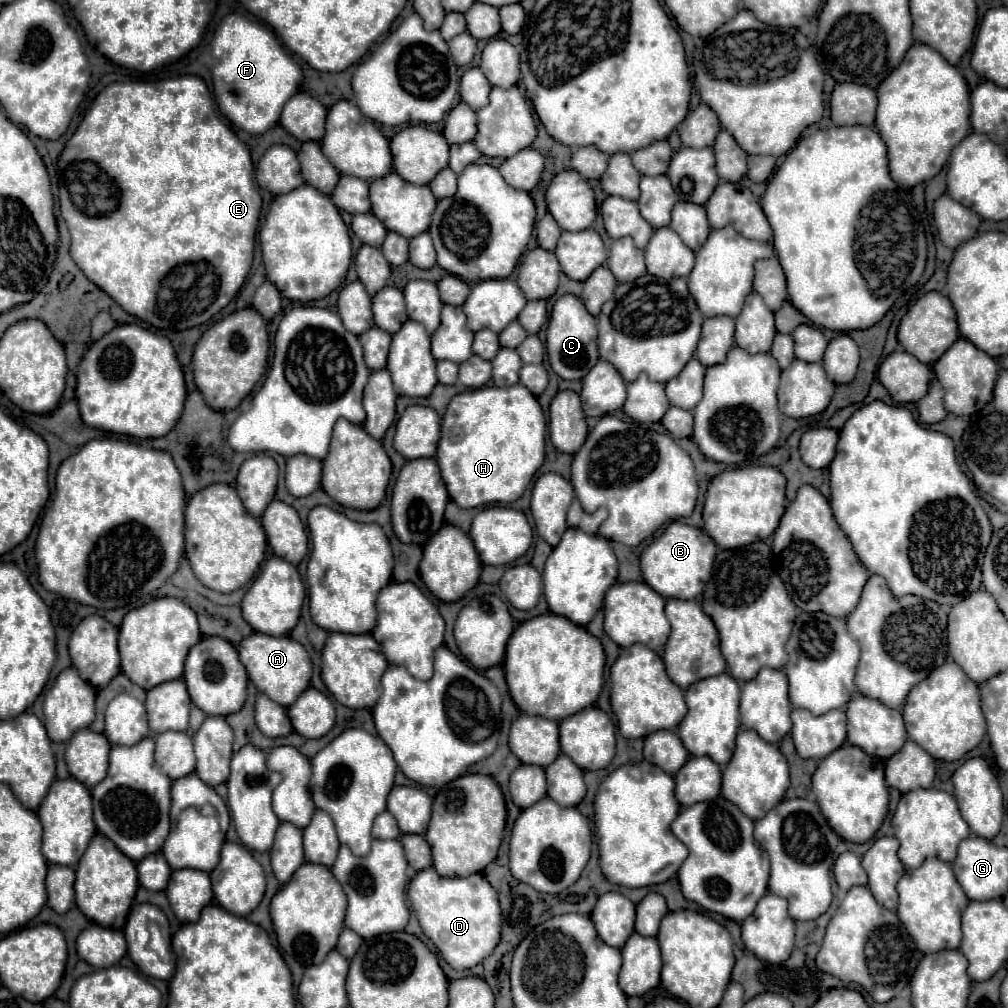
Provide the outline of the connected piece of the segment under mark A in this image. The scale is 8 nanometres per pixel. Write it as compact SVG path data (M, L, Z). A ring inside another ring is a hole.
M251 633L239 643L237 649L239 649L241 663L245 665L253 685L261 693L271 697L275 703L283 707L291 707L291 703L295 703L295 699L309 687L313 665L311 665L309 653L305 651L301 643L289 637L271 637L263 633Z

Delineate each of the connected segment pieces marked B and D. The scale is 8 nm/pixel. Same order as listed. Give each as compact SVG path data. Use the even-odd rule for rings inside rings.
M673 521L659 539L655 539L641 555L641 571L643 579L649 587L653 587L663 597L675 599L697 599L701 597L715 561L717 545L715 541L697 527Z
M429 867L411 879L407 897L425 935L437 945L443 959L455 971L471 969L483 963L483 959L495 951L501 931L499 895L481 873L447 879Z

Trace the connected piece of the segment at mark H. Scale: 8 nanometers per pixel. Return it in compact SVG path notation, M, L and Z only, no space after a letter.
M521 383L501 389L487 385L481 389L459 393L447 405L443 423L441 423L441 441L437 451L437 463L441 467L443 481L447 485L449 497L465 509L473 509L485 503L513 503L517 501L527 485L531 483L535 471L543 465L545 459L545 415L543 409L531 391Z

